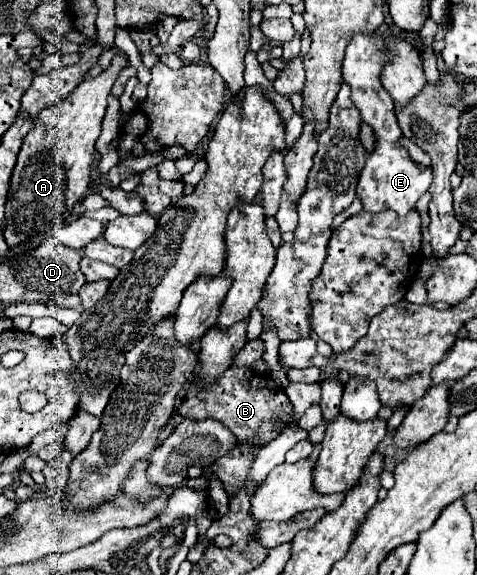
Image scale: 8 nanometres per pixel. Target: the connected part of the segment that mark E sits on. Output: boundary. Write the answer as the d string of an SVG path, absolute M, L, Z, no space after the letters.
M357 34L347 46L345 60L343 60L343 82L351 88L351 100L357 106L361 120L373 128L375 134L375 150L369 154L357 184L357 196L363 202L365 212L383 212L393 210L405 216L409 210L415 208L421 194L425 194L431 186L431 168L425 168L413 162L407 150L399 144L401 130L395 118L395 104L389 92L381 86L381 66L387 58L387 42L373 34Z

